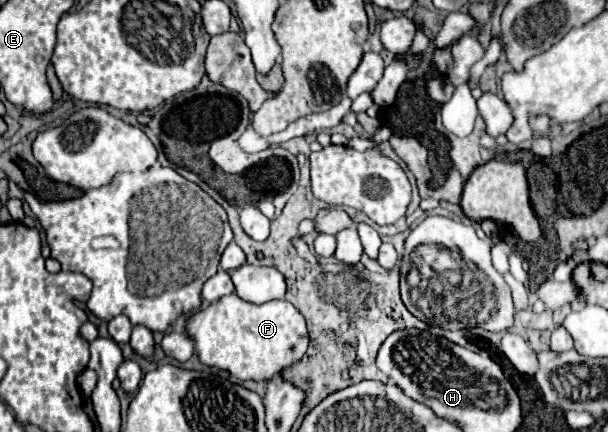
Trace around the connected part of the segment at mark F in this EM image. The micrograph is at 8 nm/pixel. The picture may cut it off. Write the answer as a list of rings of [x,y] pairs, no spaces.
[[[228,294],[204,310],[192,314],[186,322],[186,334],[194,340],[196,354],[202,364],[216,366],[230,372],[240,380],[270,380],[270,376],[284,372],[290,364],[298,362],[308,348],[308,332],[304,316],[288,300],[270,300],[264,304],[250,304],[240,300],[238,294]]]

